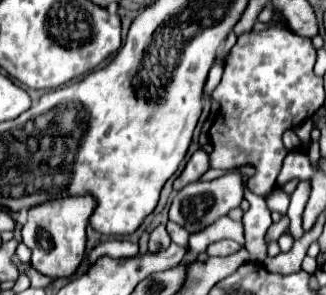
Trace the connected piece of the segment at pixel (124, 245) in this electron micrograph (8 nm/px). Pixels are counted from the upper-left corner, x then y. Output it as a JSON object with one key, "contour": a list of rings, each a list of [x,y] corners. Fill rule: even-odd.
{"contour":[[[108,240],[98,244],[92,252],[90,252],[90,262],[94,262],[98,256],[108,254],[108,256],[120,256],[120,258],[128,258],[128,256],[136,256],[138,254],[138,242],[130,242],[130,240]]]}

